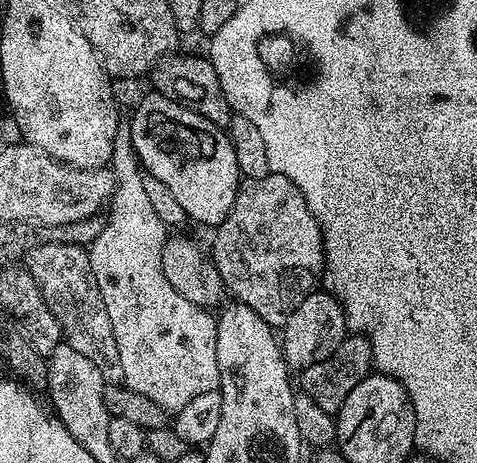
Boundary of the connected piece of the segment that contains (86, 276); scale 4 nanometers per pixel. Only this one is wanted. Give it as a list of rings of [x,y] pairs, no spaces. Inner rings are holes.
[[[46,242],[27,251],[25,269],[35,278],[35,283],[41,288],[41,296],[45,296],[45,304],[49,304],[57,316],[66,345],[81,352],[81,356],[89,356],[108,383],[122,383],[121,356],[113,336],[113,324],[109,324],[109,312],[105,308],[101,288],[97,288],[97,280],[93,276],[90,253],[81,246]]]

